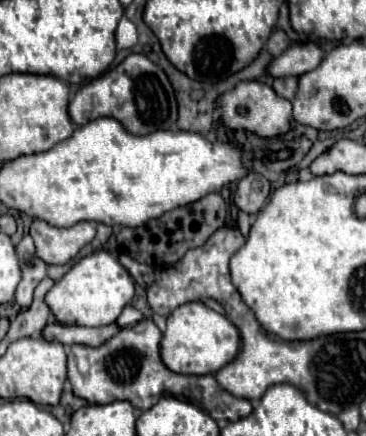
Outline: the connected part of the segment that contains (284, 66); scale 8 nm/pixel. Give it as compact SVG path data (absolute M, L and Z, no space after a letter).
M293 43L289 49L285 49L279 57L275 57L267 65L267 73L273 79L279 77L291 77L291 75L303 75L307 71L313 71L325 53L315 43Z

